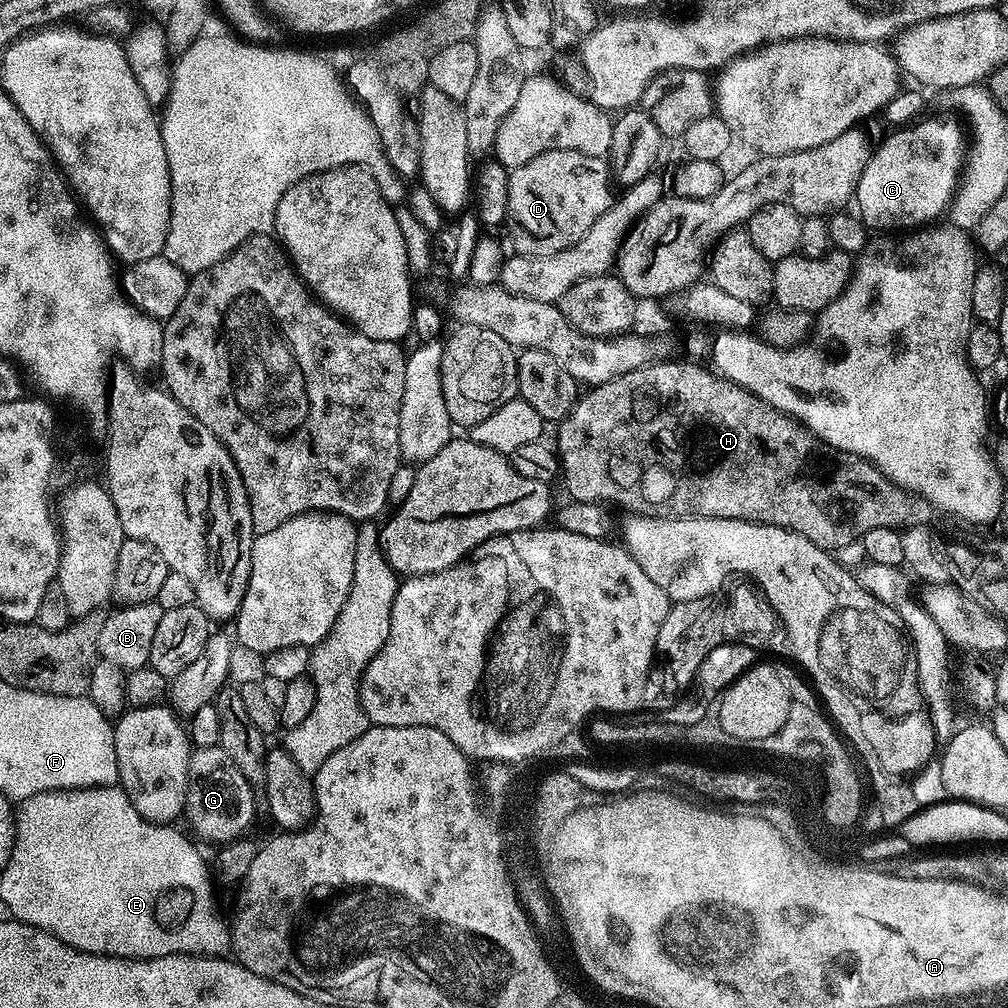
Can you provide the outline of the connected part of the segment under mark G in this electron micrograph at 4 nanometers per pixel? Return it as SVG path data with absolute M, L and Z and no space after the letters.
M218 746L197 748L193 751L188 767L188 789L184 812L192 828L204 840L232 842L252 824L252 815L258 804L257 789L238 769L232 767L230 758Z

